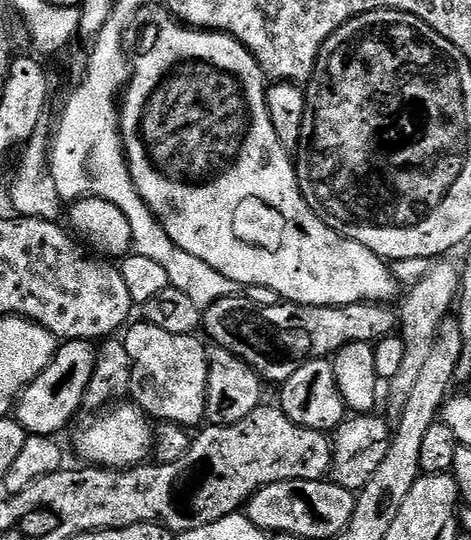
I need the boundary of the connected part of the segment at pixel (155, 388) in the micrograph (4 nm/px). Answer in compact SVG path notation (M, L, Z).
M133 323L122 336L132 363L131 399L153 421L181 424L183 428L191 429L192 424L205 419L209 349L204 348L205 341L196 340L200 338L195 335L166 334L166 330L160 330L158 326L139 323Z

